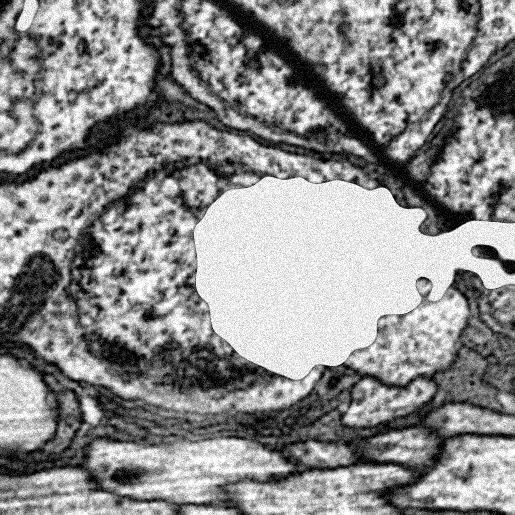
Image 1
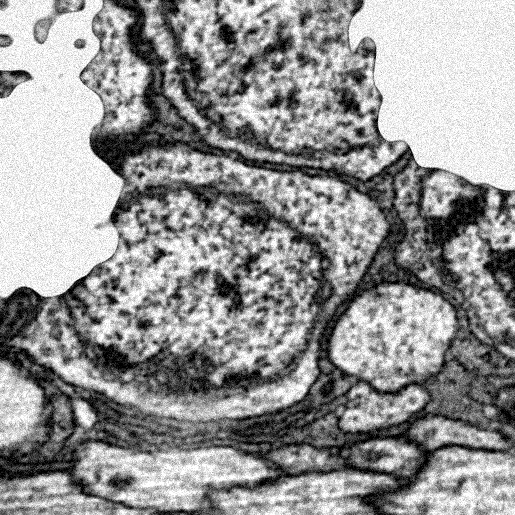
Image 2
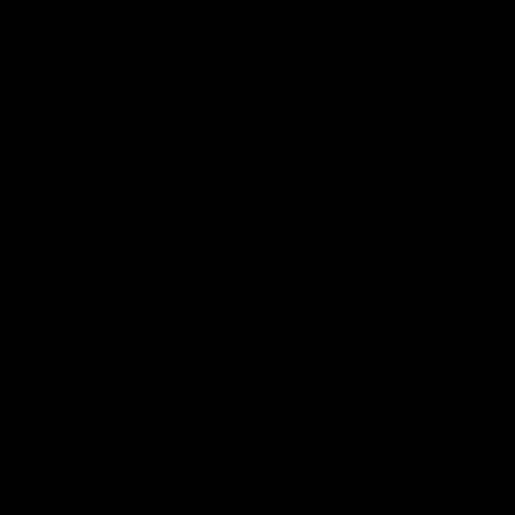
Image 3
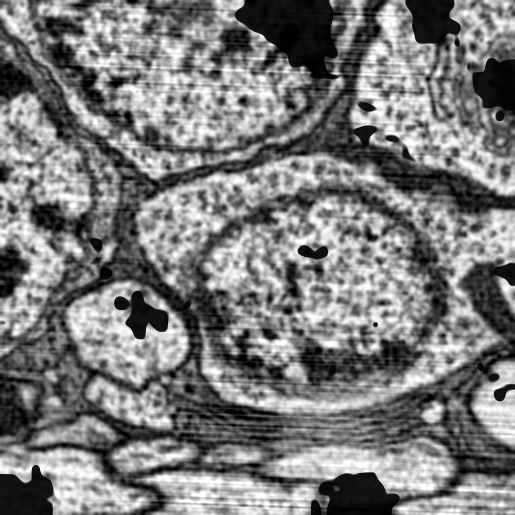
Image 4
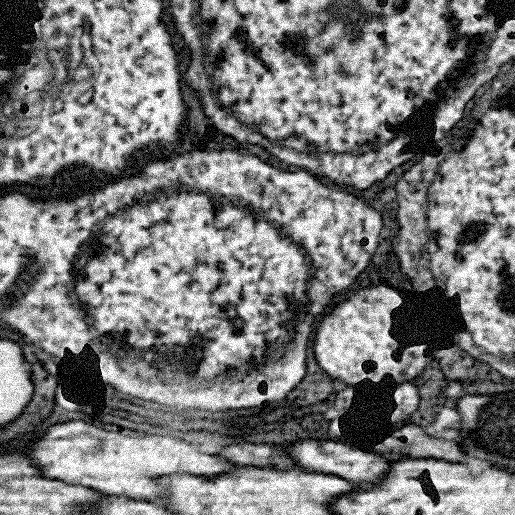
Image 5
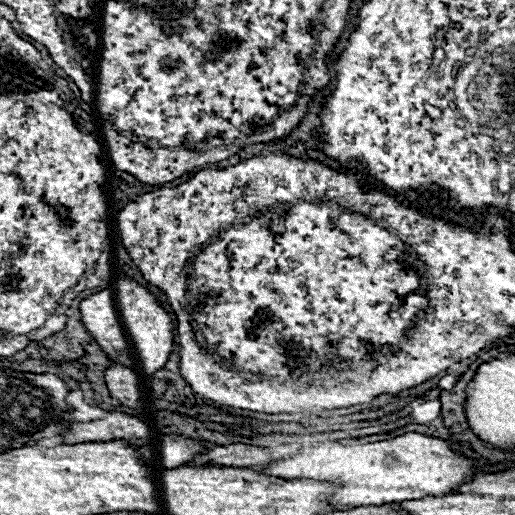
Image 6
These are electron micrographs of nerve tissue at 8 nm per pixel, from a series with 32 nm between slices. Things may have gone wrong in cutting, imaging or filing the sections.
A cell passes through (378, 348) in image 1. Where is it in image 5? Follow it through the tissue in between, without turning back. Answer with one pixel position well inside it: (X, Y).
(377, 337)

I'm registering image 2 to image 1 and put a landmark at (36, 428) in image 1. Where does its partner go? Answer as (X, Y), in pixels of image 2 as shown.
(33, 432)

